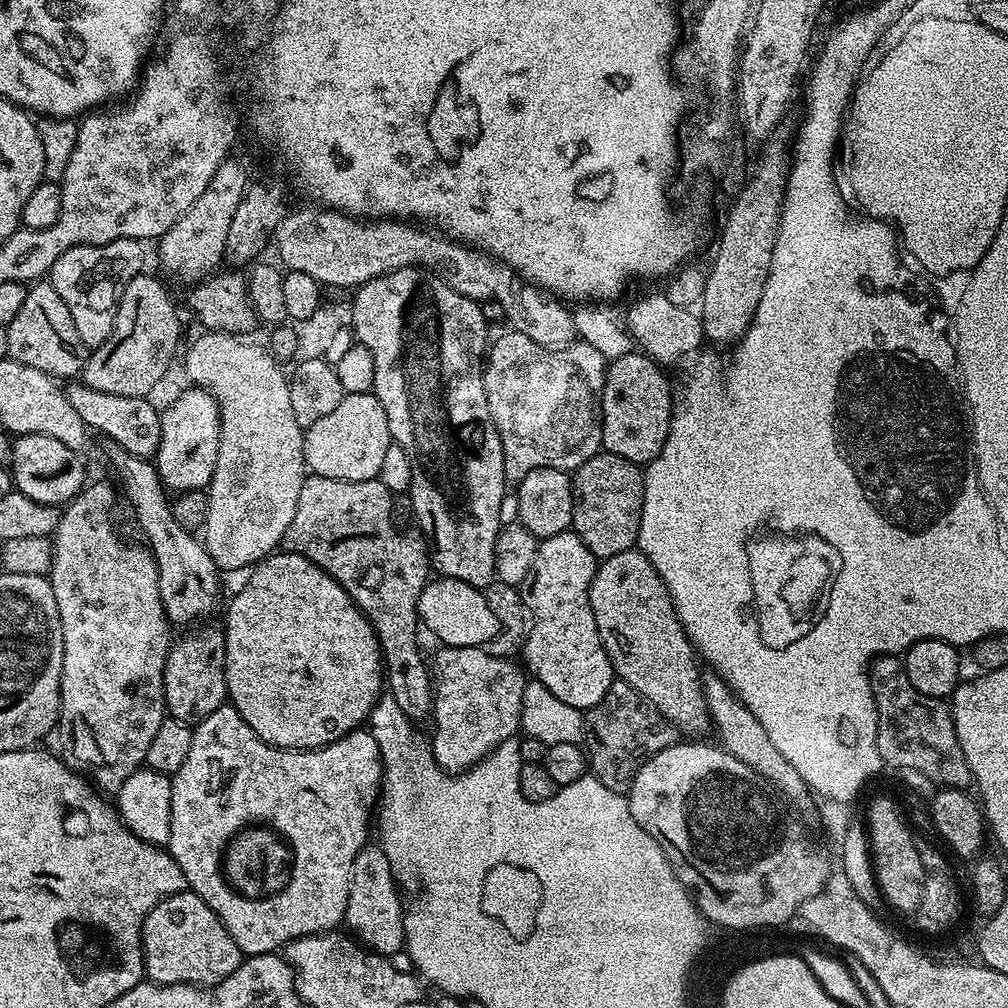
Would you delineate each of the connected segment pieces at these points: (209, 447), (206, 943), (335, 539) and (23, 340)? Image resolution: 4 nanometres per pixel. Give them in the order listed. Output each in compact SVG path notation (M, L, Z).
M195 386L189 387L189 392L184 392L168 409L163 409L162 415L160 417L160 445L156 451L154 457L154 463L156 466L156 472L160 476L160 483L164 485L165 489L171 490L173 488L173 493L179 494L182 492L189 492L195 488L204 490L209 487L212 483L212 475L216 469L216 463L218 462L218 442L220 441L220 407L217 406L216 400L209 393L204 391L203 388L198 388Z
M191 890L165 896L146 914L140 931L140 945L144 948L144 975L153 984L199 984L207 986L225 980L238 970L242 953L238 942L228 933L223 920L200 895Z
M315 474L305 475L302 494L298 494L298 506L290 526L286 526L283 547L296 552L317 564L323 572L330 574L348 591L361 612L372 621L380 641L383 663L386 665L386 688L394 698L396 710L413 722L433 715L432 680L428 668L420 661L420 644L416 641L418 613L416 607L424 585L430 579L430 552L419 535L407 536L396 529L392 521L394 494L377 478L375 480L335 480Z
M33 283L28 288L22 310L14 314L14 318L6 327L8 355L11 359L30 366L34 370L42 370L53 378L61 378L60 376L76 378L83 373L90 349L82 342L82 337L78 334L78 326L74 326L74 318L70 318L70 310L66 302L62 302L52 283Z

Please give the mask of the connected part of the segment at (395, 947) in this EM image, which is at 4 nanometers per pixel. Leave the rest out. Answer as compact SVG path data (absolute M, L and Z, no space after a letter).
M379 843L365 844L354 858L350 894L346 902L346 914L343 923L348 924L347 931L363 947L390 958L405 947L404 914L405 905L400 905L400 896L396 893L398 881L392 874L392 867Z

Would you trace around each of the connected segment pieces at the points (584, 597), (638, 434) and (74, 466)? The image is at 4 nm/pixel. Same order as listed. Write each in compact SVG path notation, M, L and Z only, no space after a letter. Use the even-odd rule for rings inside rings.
M569 530L539 541L534 571L530 576L532 588L525 587L522 592L526 606L532 611L532 633L526 641L529 668L527 671L532 671L532 676L550 690L555 698L560 698L567 705L581 710L593 708L595 704L602 702L614 679L612 663L608 660L604 643L600 640L598 626L594 622L594 610L588 597L588 587L596 577L597 567L597 557L585 546L582 538L578 538L575 532Z
M635 350L611 361L606 368L604 392L600 395L600 442L603 451L618 454L632 464L647 466L668 440L674 396L670 394L665 369L643 351Z
M46 434L17 435L12 441L10 457L15 491L39 504L67 505L68 501L80 495L86 484L80 458L77 452L70 450L70 446L66 446L66 442L58 442L58 438Z

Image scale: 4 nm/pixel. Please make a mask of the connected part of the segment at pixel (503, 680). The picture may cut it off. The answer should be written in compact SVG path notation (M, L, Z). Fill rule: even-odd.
M445 647L443 651L444 673L440 680L448 687L449 694L460 708L435 709L436 733L432 736L431 759L437 769L459 774L473 768L499 744L513 739L521 731L526 676L512 665L511 659L491 656L483 647Z

